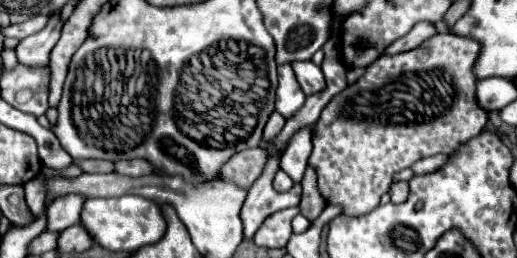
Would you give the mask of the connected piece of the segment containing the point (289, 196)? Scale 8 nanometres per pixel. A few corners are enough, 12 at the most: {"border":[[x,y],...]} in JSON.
{"border":[[270,155],[240,211],[246,241],[274,211],[296,207],[300,187],[272,189],[280,169]]}

